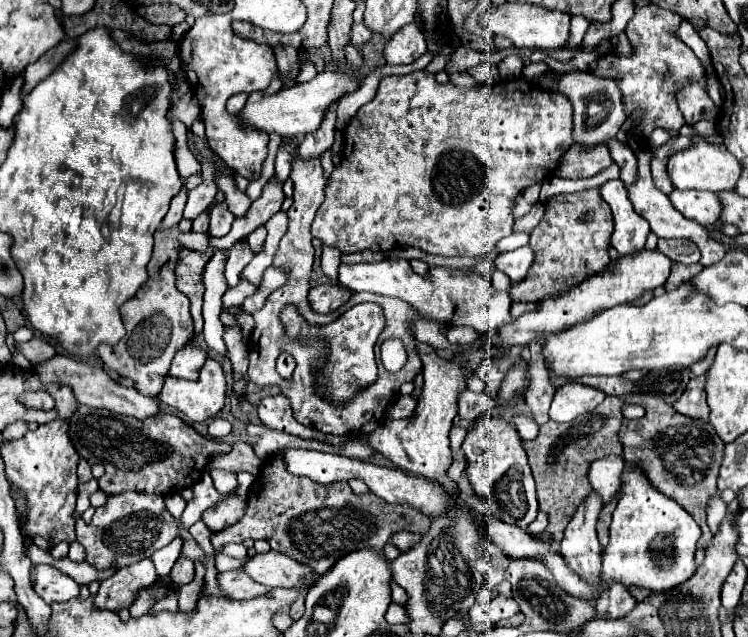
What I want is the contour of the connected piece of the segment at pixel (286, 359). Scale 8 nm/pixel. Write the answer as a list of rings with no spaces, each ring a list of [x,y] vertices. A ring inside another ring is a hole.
[[[281,353],[281,355],[279,355],[279,375],[281,375],[283,379],[287,379],[287,377],[293,373],[293,369],[295,369],[293,357],[289,357],[287,353]]]

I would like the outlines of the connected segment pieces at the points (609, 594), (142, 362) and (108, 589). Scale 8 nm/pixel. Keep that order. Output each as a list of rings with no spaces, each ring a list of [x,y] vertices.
[[[611,583],[597,601],[597,613],[599,617],[621,619],[635,607],[635,603],[637,601],[629,591],[625,591],[623,583]]]
[[[171,227],[169,231],[157,231],[155,233],[155,249],[153,257],[147,265],[149,279],[139,287],[137,295],[133,295],[123,307],[121,317],[125,323],[125,337],[119,339],[117,345],[109,347],[101,343],[97,347],[97,355],[103,361],[103,365],[115,369],[121,377],[127,377],[133,381],[135,389],[141,395],[155,397],[161,391],[161,383],[165,375],[169,373],[169,365],[173,355],[191,341],[193,337],[193,319],[189,313],[189,299],[177,291],[173,283],[173,263],[177,263],[177,247],[205,247],[207,243],[205,233],[179,233],[177,227]]]
[[[143,559],[135,565],[119,569],[113,577],[101,581],[93,605],[97,609],[109,609],[113,613],[119,613],[121,609],[133,603],[133,595],[137,589],[141,589],[143,585],[151,585],[155,581],[157,581],[157,573],[151,559]]]

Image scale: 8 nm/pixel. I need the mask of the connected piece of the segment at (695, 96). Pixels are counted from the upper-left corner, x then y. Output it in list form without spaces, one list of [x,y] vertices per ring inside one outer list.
[[[691,83],[689,87],[681,89],[677,93],[677,105],[685,121],[691,125],[703,119],[715,119],[717,115],[717,105],[711,101],[701,83]]]

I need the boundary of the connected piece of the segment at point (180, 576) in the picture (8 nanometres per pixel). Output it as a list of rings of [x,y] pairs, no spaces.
[[[177,557],[177,563],[171,569],[171,581],[177,585],[187,585],[195,577],[195,563],[187,557]]]

